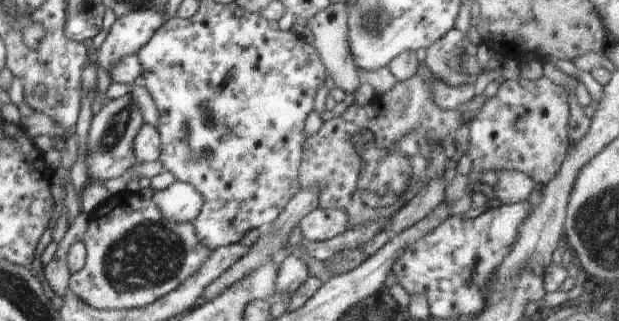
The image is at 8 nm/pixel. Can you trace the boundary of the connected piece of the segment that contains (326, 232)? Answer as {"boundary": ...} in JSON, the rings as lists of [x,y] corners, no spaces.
{"boundary":[[[316,208],[301,219],[298,227],[307,241],[331,241],[347,230],[347,213],[343,209]]]}

